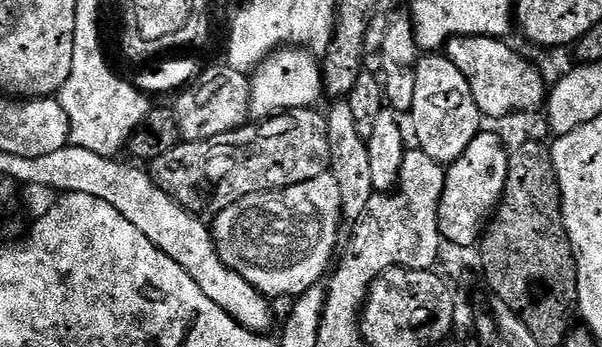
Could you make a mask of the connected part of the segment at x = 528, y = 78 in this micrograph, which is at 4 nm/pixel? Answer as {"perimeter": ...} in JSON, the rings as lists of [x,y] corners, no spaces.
{"perimeter":[[[454,37],[446,46],[446,55],[466,75],[474,99],[485,117],[539,110],[544,101],[546,77],[535,64],[499,37]]]}

